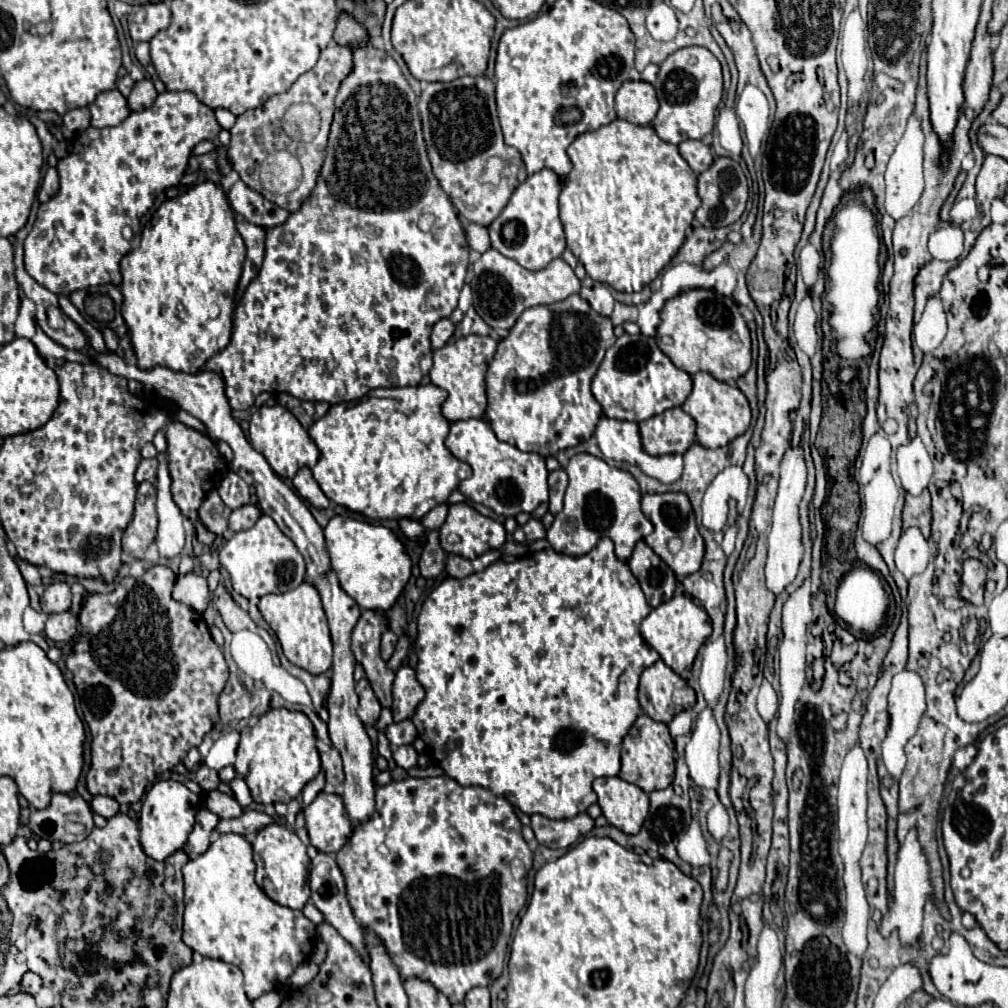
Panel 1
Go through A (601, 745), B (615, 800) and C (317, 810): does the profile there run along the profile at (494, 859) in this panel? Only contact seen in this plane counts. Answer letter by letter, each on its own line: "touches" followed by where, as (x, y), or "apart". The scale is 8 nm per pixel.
A: touches (483, 788)
B: apart
C: touches (345, 843)

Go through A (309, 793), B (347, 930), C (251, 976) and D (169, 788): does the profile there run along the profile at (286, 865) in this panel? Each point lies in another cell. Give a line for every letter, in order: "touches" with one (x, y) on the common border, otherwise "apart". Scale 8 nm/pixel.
A: apart
B: touches (309, 877)
C: touches (263, 889)
D: apart

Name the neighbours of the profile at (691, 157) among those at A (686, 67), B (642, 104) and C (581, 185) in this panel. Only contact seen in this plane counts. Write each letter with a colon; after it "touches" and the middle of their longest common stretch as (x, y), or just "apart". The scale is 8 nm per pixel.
A: touches (689, 138)
B: apart
C: touches (685, 161)

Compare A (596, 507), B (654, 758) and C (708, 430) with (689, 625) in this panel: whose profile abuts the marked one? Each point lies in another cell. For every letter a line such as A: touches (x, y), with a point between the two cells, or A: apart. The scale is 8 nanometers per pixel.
A: apart
B: apart
C: apart

